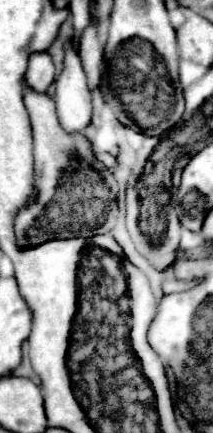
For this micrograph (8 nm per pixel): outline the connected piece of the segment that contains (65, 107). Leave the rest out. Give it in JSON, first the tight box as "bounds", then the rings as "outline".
{"bounds":[57,40,91,132],"outline":[[[73,40],[65,42],[63,72],[57,78],[57,114],[67,132],[81,132],[91,122],[91,92],[87,88],[87,76]]]}

